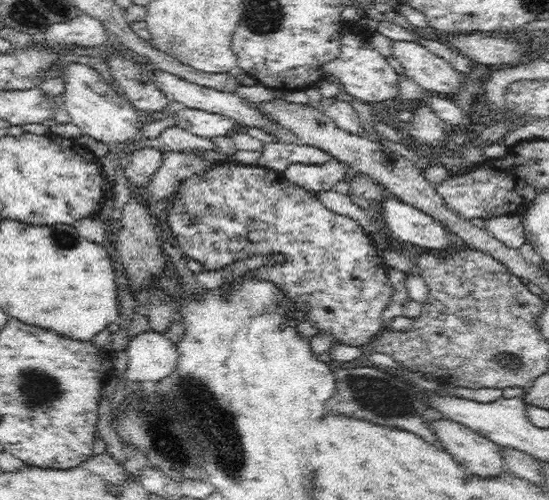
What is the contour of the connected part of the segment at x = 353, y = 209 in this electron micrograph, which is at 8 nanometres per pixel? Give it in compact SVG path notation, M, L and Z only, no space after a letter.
M331 189L330 191L320 191L317 193L319 200L325 205L329 212L337 213L341 216L349 217L357 221L361 227L368 233L383 232L381 223L377 214L370 210L370 207L358 200L352 195L340 194Z

